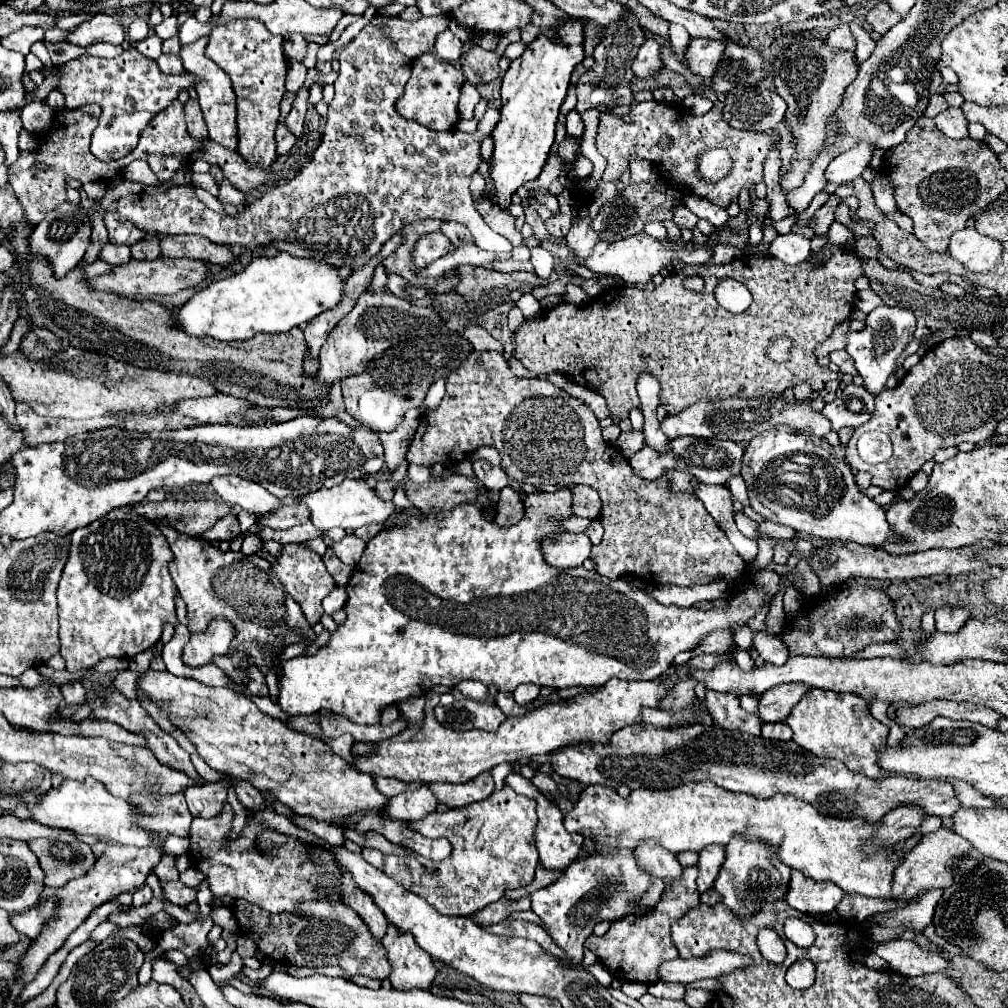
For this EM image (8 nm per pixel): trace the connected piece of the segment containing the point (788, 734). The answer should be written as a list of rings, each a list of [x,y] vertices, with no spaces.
[[[762,724],[762,736],[770,740],[792,740],[792,730],[788,724]]]

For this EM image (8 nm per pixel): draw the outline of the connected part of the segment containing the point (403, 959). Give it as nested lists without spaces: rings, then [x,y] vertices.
[[[388,926],[382,944],[388,950],[392,966],[390,982],[396,990],[412,990],[412,988],[430,990],[436,976],[436,968],[430,954],[426,954],[414,942],[412,934],[398,934],[394,926]]]

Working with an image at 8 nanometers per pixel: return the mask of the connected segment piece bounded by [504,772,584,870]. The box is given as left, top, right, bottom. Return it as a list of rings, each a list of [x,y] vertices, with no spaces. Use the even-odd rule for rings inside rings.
[[[510,772],[504,780],[506,786],[510,786],[514,792],[522,794],[522,796],[528,796],[536,802],[536,814],[538,814],[538,824],[534,828],[534,836],[536,836],[536,848],[538,848],[538,854],[540,854],[540,860],[542,864],[546,864],[546,868],[550,870],[566,870],[576,858],[578,858],[578,852],[582,848],[582,842],[584,842],[584,836],[582,834],[572,834],[564,828],[564,816],[562,812],[558,810],[558,806],[554,802],[550,802],[530,780],[526,780],[522,774],[516,774],[516,772]]]

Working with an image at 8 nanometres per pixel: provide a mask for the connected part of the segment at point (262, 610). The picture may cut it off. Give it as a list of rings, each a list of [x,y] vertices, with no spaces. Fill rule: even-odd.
[[[158,524],[162,534],[166,536],[170,550],[174,552],[174,562],[170,564],[170,576],[186,602],[188,610],[188,630],[190,632],[204,632],[208,624],[216,618],[226,620],[234,626],[236,634],[230,644],[230,654],[236,650],[236,666],[220,666],[230,678],[240,684],[246,684],[248,668],[256,666],[262,674],[274,670],[276,676],[282,676],[282,666],[276,662],[276,652],[266,650],[266,644],[278,650],[286,648],[284,636],[294,628],[300,628],[306,640],[316,640],[312,626],[302,618],[302,610],[298,604],[286,594],[282,582],[272,572],[272,566],[266,558],[258,554],[242,554],[242,552],[220,552],[214,544],[202,542],[198,536],[178,534],[172,526]],[[230,566],[230,570],[222,570]]]

